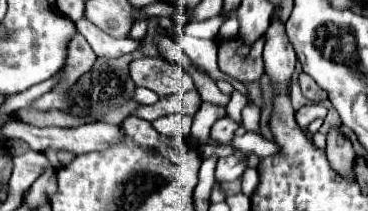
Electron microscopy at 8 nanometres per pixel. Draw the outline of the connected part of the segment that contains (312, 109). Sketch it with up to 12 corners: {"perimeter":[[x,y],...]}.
{"perimeter":[[305,104],[297,110],[297,122],[305,130],[311,120],[323,118],[323,104]]}

